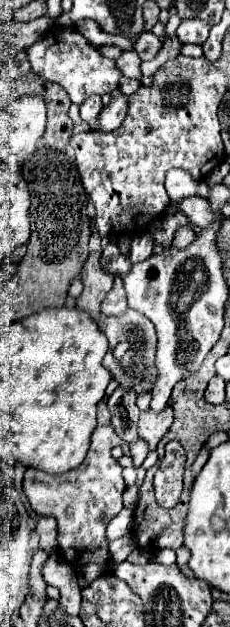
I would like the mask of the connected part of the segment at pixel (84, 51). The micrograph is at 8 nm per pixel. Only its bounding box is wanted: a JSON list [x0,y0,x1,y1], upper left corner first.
[26,27,122,105]

